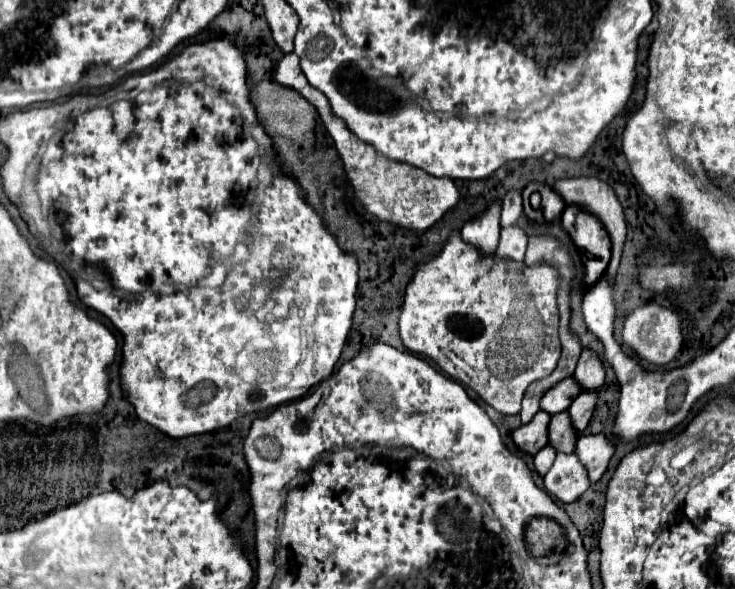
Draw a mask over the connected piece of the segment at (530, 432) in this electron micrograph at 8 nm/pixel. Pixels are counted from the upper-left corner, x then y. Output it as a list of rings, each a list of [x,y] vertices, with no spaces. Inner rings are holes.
[[[538,412],[532,422],[520,426],[518,430],[512,432],[512,440],[514,444],[526,452],[526,454],[536,454],[540,452],[546,444],[548,444],[548,420],[550,420],[550,414],[546,412]]]

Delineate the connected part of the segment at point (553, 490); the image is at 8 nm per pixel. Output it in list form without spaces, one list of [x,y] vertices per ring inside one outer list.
[[[558,454],[552,468],[544,476],[544,488],[550,496],[564,504],[576,502],[590,486],[586,468],[576,460],[576,454]]]

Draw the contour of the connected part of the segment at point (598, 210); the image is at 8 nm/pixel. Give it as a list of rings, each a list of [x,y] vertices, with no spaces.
[[[566,178],[566,180],[558,180],[554,186],[554,192],[560,194],[564,198],[564,204],[568,206],[578,206],[578,208],[584,208],[584,212],[596,216],[604,230],[608,232],[608,238],[612,242],[612,260],[608,264],[608,282],[614,280],[616,276],[616,268],[618,268],[618,262],[620,262],[620,254],[622,254],[622,246],[624,246],[624,240],[626,240],[626,220],[624,220],[624,214],[622,214],[622,206],[614,194],[614,190],[610,186],[606,186],[604,182],[600,182],[598,178]]]

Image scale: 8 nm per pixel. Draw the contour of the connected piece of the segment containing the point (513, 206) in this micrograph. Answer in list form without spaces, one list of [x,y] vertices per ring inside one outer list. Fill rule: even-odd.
[[[512,190],[512,192],[506,194],[504,206],[502,206],[502,212],[500,212],[502,228],[506,228],[508,224],[516,224],[520,216],[522,216],[522,196],[520,196],[520,192]]]

